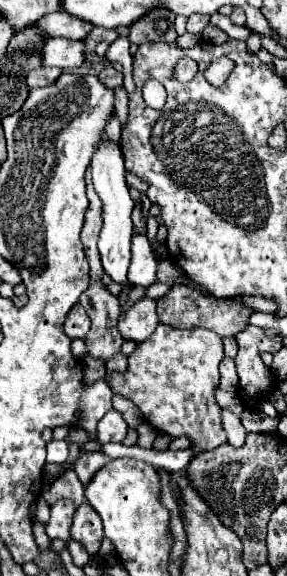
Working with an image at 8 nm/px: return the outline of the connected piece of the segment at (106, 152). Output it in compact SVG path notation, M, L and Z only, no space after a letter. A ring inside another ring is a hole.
M104 141L100 151L96 151L90 167L92 167L94 189L96 189L98 197L102 199L102 221L104 223L102 223L102 231L100 231L100 239L98 239L102 267L112 277L112 281L126 283L126 273L128 273L128 265L130 265L130 247L132 247L132 235L134 235L134 227L132 227L132 219L130 219L134 201L130 197L130 189L126 183L126 169L124 169L120 147L110 141Z

